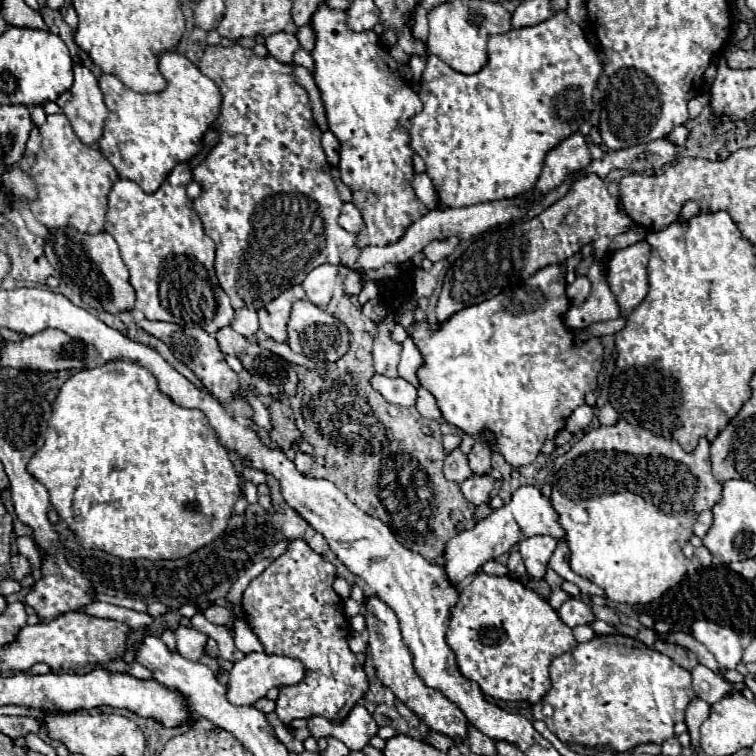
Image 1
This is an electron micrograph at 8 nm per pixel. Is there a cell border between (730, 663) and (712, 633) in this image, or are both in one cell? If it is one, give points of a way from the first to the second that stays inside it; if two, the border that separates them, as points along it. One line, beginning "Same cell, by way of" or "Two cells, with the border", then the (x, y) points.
Same cell, by way of (729, 662)

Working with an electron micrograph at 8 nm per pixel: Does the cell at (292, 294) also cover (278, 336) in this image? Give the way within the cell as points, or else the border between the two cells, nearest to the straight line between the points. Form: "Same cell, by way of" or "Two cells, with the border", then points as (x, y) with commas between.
Same cell, by way of (280, 324)

